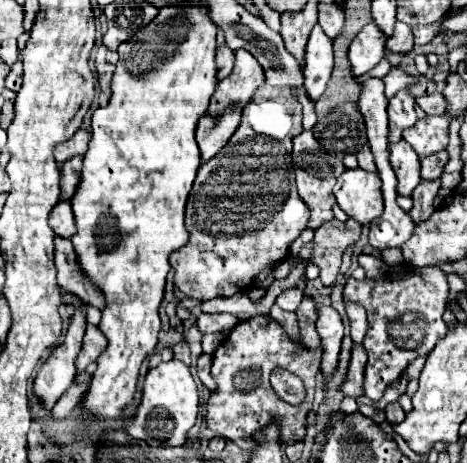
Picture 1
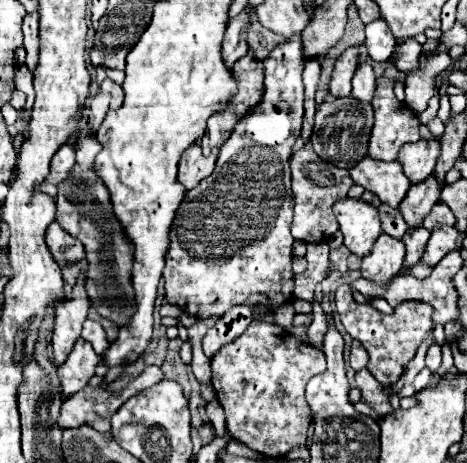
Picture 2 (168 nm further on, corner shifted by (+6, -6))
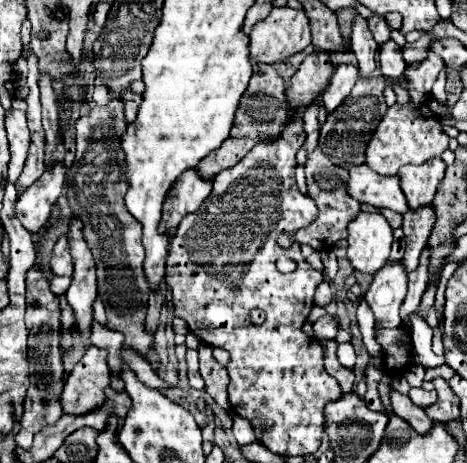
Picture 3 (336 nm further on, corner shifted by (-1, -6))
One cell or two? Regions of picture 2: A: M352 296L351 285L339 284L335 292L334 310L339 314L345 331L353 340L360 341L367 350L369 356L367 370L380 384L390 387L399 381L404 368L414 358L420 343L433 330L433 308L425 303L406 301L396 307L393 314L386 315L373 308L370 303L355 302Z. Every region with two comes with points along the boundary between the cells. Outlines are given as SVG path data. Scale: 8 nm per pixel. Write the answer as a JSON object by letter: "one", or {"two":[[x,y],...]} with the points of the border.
{"A":"one"}

